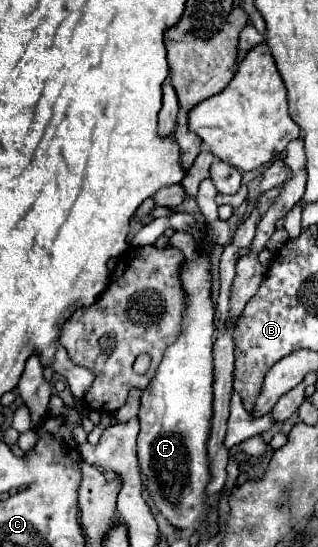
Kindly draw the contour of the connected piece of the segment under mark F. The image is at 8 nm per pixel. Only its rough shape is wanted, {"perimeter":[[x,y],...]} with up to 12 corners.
{"perimeter":[[211,255],[181,267],[183,327],[141,397],[139,465],[203,529],[213,413]]}

